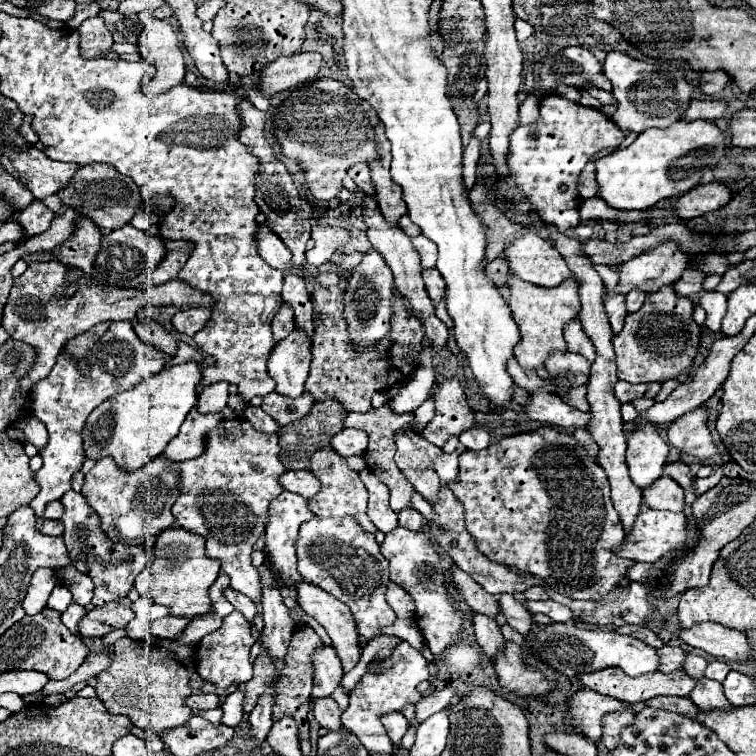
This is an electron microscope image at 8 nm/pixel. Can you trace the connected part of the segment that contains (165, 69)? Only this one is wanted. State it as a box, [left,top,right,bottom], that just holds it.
[139,20,185,98]

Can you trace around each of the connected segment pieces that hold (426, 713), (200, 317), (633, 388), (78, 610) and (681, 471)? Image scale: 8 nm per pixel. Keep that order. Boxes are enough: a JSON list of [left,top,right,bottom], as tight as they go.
[[409,688,459,726],[171,308,209,336],[615,380,661,402],[61,604,85,634],[663,460,693,488]]

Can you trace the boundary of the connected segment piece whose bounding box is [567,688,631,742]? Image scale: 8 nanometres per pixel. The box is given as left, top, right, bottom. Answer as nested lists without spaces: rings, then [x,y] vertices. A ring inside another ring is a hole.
[[[581,688],[567,698],[567,712],[571,718],[571,726],[591,742],[597,742],[601,738],[601,718],[607,712],[625,708],[631,708],[631,704],[613,700],[589,688]]]

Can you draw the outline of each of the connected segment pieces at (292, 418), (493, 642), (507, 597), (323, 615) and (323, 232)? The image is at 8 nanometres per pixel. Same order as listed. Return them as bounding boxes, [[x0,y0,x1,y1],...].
[[261,392,313,424],[473,612,505,658],[499,594,533,636],[295,582,361,672],[305,226,351,268]]

